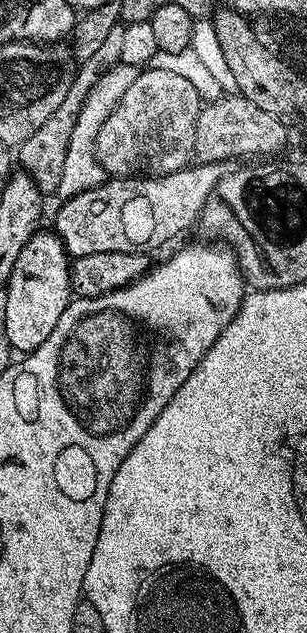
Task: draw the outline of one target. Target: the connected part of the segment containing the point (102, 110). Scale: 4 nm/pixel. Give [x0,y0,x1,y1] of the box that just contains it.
[56,64,139,199]

